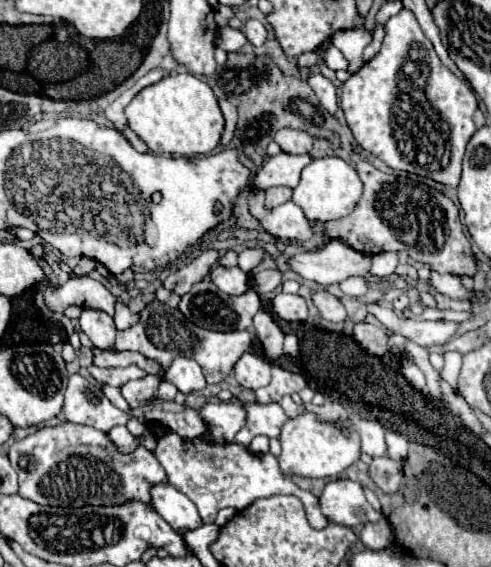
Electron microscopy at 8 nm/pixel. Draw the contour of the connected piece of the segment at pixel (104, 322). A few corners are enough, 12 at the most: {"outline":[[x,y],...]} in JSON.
{"outline":[[85,309],[81,331],[97,349],[113,351],[113,317]]}

